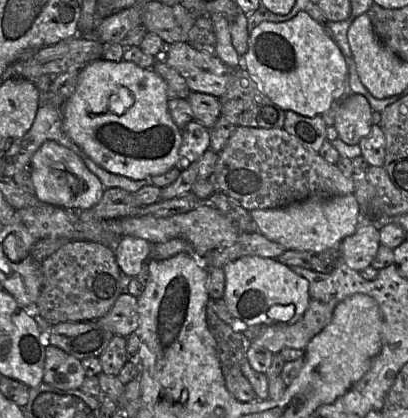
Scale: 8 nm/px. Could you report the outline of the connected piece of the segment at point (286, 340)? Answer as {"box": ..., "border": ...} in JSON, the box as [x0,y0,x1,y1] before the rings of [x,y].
{"box":[245,298,337,354],"border":[[[310,298],[306,312],[296,323],[292,325],[268,325],[266,331],[259,337],[252,340],[249,340],[247,337],[245,339],[248,344],[253,342],[263,346],[273,354],[279,353],[286,347],[305,350],[312,338],[319,334],[331,322],[337,304],[335,302],[323,302]]]}

